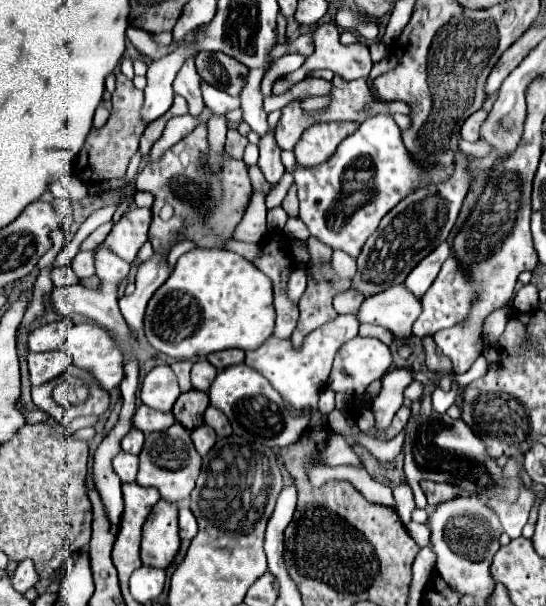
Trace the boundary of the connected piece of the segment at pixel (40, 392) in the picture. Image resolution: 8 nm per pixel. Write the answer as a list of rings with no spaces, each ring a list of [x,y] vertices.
[[[52,380],[52,382],[46,382],[46,384],[42,384],[42,386],[36,386],[36,388],[32,388],[32,400],[34,400],[34,404],[40,408],[40,410],[48,410],[48,398],[52,398],[52,390],[54,390],[54,386],[56,386],[56,382]]]

